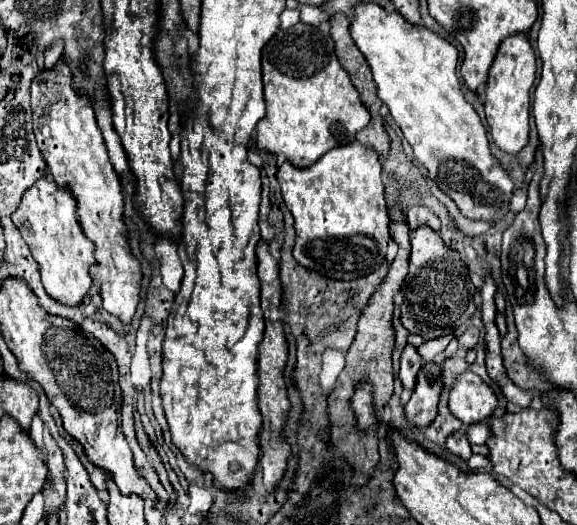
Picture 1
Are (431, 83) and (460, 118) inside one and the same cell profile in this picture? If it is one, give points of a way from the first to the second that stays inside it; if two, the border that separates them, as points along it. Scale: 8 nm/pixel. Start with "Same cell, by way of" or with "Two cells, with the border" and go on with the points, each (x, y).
Same cell, by way of (459, 118)

